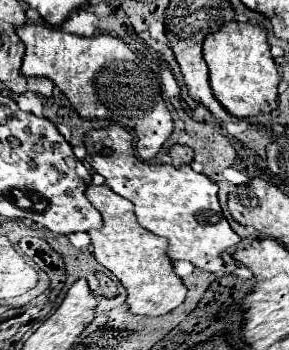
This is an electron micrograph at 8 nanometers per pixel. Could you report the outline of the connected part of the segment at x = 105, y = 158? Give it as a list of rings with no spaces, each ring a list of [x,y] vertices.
[[[120,125],[90,131],[84,145],[88,151],[86,161],[92,169],[106,179],[106,185],[112,191],[134,203],[138,223],[144,229],[168,239],[168,257],[172,261],[184,259],[194,267],[216,275],[234,273],[236,263],[224,261],[222,253],[240,243],[240,237],[230,227],[218,205],[216,183],[212,183],[206,175],[196,173],[190,165],[176,169],[174,165],[154,165],[142,161],[134,153],[134,135]]]

